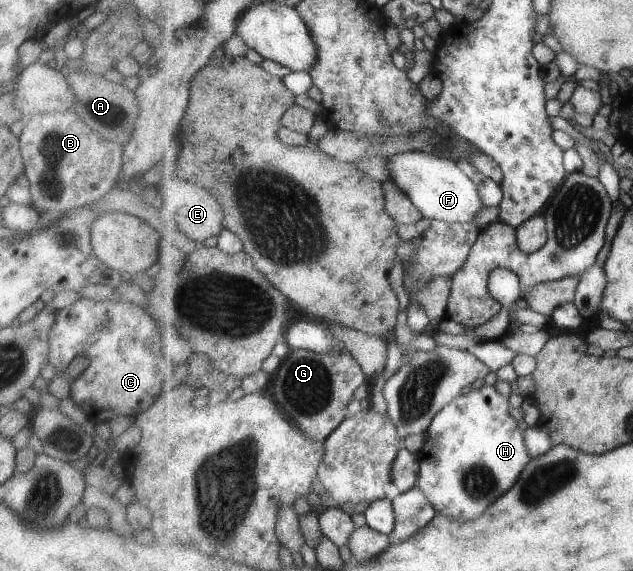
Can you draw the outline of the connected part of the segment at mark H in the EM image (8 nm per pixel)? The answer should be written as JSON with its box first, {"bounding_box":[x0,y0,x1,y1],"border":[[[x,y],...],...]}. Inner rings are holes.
{"bounding_box":[417,386,531,521],"border":[[[493,386],[471,389],[468,393],[454,398],[429,425],[425,432],[424,445],[419,450],[420,471],[417,486],[426,494],[436,511],[452,519],[472,521],[479,518],[488,508],[501,498],[522,476],[523,470],[531,462],[525,431],[509,412],[509,399]]]}

